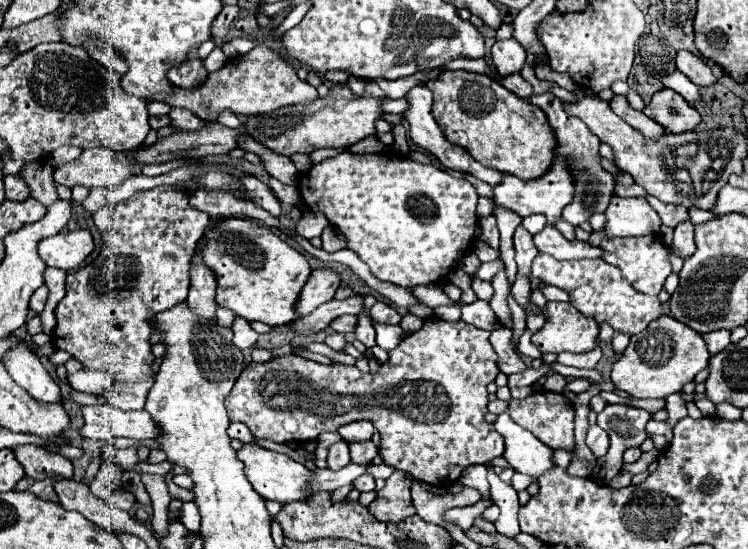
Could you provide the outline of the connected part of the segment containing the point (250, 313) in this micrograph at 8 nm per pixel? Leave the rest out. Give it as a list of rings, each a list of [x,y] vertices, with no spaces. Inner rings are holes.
[[[226,218],[226,222],[218,224],[216,230],[206,232],[208,242],[204,244],[206,250],[202,252],[202,260],[216,272],[218,278],[218,290],[216,300],[220,306],[230,308],[234,314],[250,320],[250,322],[264,322],[268,326],[284,326],[300,316],[296,314],[296,302],[302,292],[302,286],[310,278],[310,264],[304,254],[294,250],[288,242],[284,242],[276,232],[272,232],[268,226],[260,226],[252,220],[242,218]]]

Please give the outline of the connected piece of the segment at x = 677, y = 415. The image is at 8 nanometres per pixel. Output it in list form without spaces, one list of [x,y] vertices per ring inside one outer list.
[[[682,392],[670,394],[666,398],[666,410],[668,410],[668,424],[670,426],[674,426],[674,422],[678,422],[686,416],[686,400],[682,398]]]

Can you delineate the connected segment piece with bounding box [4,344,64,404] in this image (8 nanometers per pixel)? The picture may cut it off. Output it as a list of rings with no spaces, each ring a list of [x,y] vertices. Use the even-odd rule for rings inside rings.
[[[18,344],[6,354],[6,370],[10,376],[36,400],[48,404],[62,404],[60,386],[52,380],[40,358],[32,354],[26,344]]]

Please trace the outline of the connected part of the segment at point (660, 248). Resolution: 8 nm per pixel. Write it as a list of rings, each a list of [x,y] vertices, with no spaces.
[[[656,234],[636,236],[636,238],[602,238],[600,246],[602,246],[602,250],[606,250],[606,258],[602,258],[602,260],[620,268],[622,276],[634,286],[634,290],[650,294],[650,296],[660,294],[664,280],[672,272],[672,266],[668,260],[670,250],[666,248],[662,238],[658,238]]]

